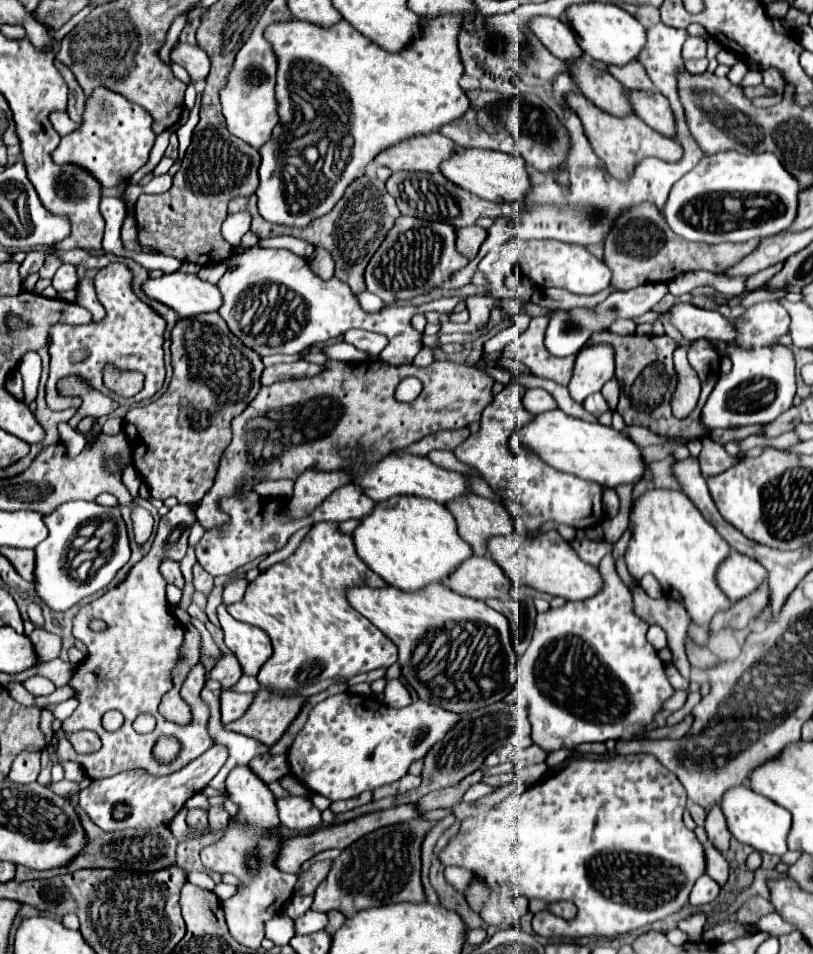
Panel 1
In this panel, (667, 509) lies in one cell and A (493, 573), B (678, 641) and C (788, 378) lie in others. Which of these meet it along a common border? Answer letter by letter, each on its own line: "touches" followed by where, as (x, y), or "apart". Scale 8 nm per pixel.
A: apart
B: touches (681, 604)
C: apart

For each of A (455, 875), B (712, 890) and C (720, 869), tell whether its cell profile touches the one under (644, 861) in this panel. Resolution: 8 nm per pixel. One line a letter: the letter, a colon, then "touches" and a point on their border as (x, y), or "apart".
A: touches (461, 867)
B: touches (692, 887)
C: touches (704, 858)

